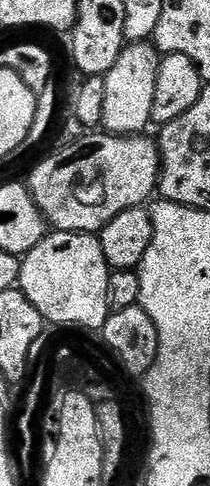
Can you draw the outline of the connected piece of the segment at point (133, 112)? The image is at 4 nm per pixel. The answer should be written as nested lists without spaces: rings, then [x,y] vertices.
[[[128,42],[118,56],[114,68],[103,75],[106,84],[106,98],[102,100],[102,118],[100,126],[110,134],[144,134],[152,122],[154,108],[154,84],[161,53],[147,42]]]

